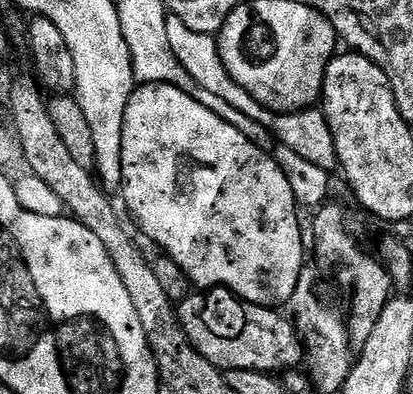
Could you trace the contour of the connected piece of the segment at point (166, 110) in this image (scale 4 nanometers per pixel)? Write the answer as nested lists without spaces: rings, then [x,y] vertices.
[[[142,84],[135,87],[126,101],[124,111],[120,116],[122,129],[122,200],[130,211],[132,219],[138,223],[138,228],[154,244],[159,244],[168,255],[174,259],[174,264],[199,289],[227,288],[240,300],[247,304],[263,306],[282,306],[290,299],[296,290],[298,278],[303,271],[302,265],[302,232],[298,229],[298,220],[294,217],[296,203],[292,190],[286,181],[273,155],[258,149],[254,142],[247,139],[246,134],[230,124],[229,119],[218,116],[216,112],[206,109],[198,101],[194,101],[180,89],[166,84]]]

